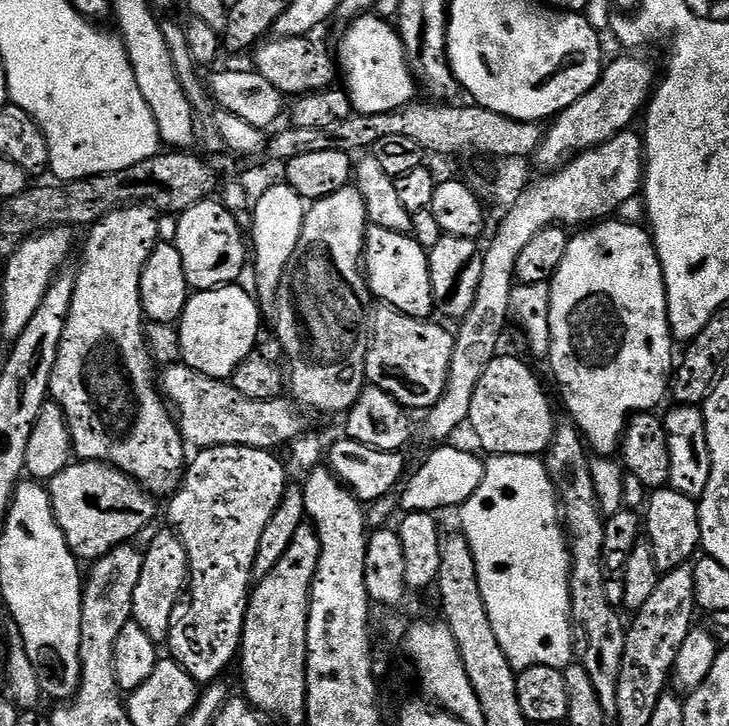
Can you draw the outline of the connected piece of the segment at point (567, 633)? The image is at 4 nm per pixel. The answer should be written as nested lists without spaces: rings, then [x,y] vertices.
[[[489,455],[478,490],[474,490],[459,512],[460,524],[464,527],[462,535],[470,542],[476,559],[478,582],[482,586],[482,598],[486,598],[490,626],[494,626],[494,634],[498,634],[498,643],[506,650],[506,658],[510,658],[517,670],[530,666],[567,668],[574,660],[570,596],[572,553],[547,463],[540,456]]]

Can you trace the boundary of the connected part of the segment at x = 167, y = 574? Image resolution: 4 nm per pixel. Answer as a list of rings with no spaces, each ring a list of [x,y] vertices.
[[[161,530],[158,538],[147,545],[142,562],[142,575],[138,578],[138,587],[134,590],[134,602],[132,603],[132,620],[150,638],[157,642],[169,639],[176,612],[176,599],[180,591],[187,589],[190,584],[190,569],[188,567],[188,555],[184,549],[184,543],[172,530]]]

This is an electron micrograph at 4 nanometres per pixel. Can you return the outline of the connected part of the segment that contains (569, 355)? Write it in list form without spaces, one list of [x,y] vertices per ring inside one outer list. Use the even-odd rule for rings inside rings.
[[[608,218],[603,222],[596,222],[591,225],[590,230],[580,230],[568,241],[566,258],[562,258],[562,266],[558,266],[556,273],[552,275],[550,287],[550,346],[548,347],[547,363],[552,363],[552,376],[564,395],[564,404],[568,407],[567,415],[580,429],[587,447],[593,453],[608,458],[620,447],[620,441],[624,434],[624,428],[629,419],[638,412],[650,412],[659,409],[664,396],[669,395],[670,381],[674,376],[674,356],[672,360],[672,344],[674,337],[672,328],[668,325],[668,295],[664,285],[664,271],[660,265],[660,255],[656,252],[656,241],[653,240],[651,231],[647,227],[636,222],[629,222],[619,218]]]

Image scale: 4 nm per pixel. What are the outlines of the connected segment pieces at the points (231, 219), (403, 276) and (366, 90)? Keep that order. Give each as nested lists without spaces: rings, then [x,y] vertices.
[[[209,198],[190,206],[190,210],[179,213],[176,220],[175,246],[182,254],[182,266],[186,270],[188,287],[192,290],[209,292],[211,288],[223,288],[225,284],[235,284],[244,272],[244,263],[249,263],[250,248],[246,243],[246,232],[240,229],[237,217],[230,209],[224,207],[219,199]]]
[[[379,226],[369,227],[362,268],[368,287],[377,301],[419,320],[429,319],[433,315],[431,312],[436,308],[436,298],[432,293],[428,252],[418,243],[415,235]]]
[[[377,14],[357,16],[347,28],[340,52],[338,48],[338,64],[353,109],[362,114],[386,114],[413,103],[417,99],[418,80],[399,31]]]

